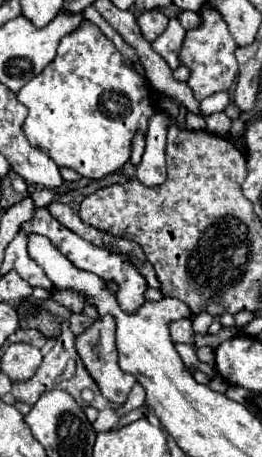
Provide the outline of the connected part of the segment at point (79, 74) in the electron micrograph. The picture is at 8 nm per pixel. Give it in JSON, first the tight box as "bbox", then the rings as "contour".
{"bbox":[17,21,155,179],"contour":[[[85,21],[77,31],[61,39],[57,57],[17,93],[17,99],[29,109],[23,121],[23,133],[29,143],[47,153],[59,167],[71,167],[87,179],[101,179],[119,171],[129,161],[133,135],[137,129],[145,133],[145,125],[155,113],[151,85],[121,57],[113,41],[91,21]]]}

